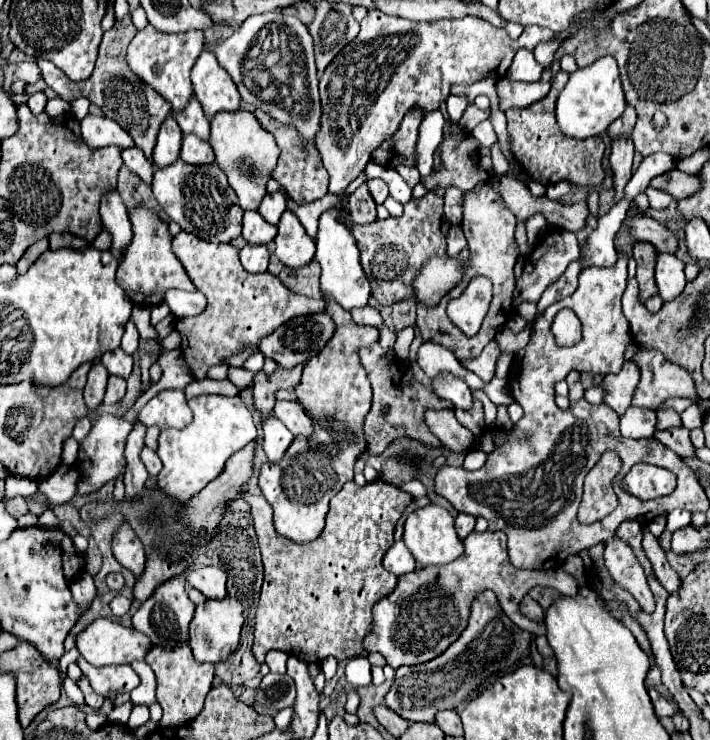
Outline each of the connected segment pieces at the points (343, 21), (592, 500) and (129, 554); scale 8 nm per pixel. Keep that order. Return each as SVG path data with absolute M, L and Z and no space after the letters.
M316 3L316 17L310 23L314 37L314 53L318 75L360 31L360 23L352 15L350 3Z
M606 451L596 467L590 469L584 481L584 495L578 511L580 521L602 519L608 511L618 507L618 499L612 481L618 477L622 467L620 457L614 451Z
M130 523L118 525L114 539L112 539L112 553L122 567L126 567L128 571L134 573L134 577L138 577L146 567L144 547L142 547L140 539L136 537L134 529L130 527Z

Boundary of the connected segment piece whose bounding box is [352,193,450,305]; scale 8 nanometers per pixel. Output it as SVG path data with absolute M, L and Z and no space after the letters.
M432 193L420 199L410 199L404 205L402 217L388 217L384 221L354 225L352 233L360 247L360 263L364 267L366 279L372 285L372 295L380 305L392 305L398 301L412 301L412 279L416 271L432 259L432 255L446 255L446 233L450 229L448 219L442 211L444 201Z

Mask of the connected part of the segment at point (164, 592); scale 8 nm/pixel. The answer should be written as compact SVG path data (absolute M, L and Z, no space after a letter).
M172 577L166 583L162 583L152 597L148 597L138 611L132 615L134 629L150 637L150 643L160 645L164 649L176 647L176 643L188 643L188 625L192 621L196 605L186 595L186 579L184 577Z

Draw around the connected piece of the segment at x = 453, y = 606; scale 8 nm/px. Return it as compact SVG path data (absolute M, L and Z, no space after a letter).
M472 531L464 539L464 547L464 553L448 565L422 567L398 579L398 587L374 607L376 627L364 639L366 651L382 653L392 669L398 669L400 665L420 665L438 657L456 641L456 637L460 637L468 625L472 599L484 589L496 593L500 605L506 607L506 615L516 627L536 636L546 635L544 619L532 621L518 611L520 599L536 585L550 585L564 595L578 593L574 577L562 569L536 571L512 567L506 551L506 535L502 531Z

